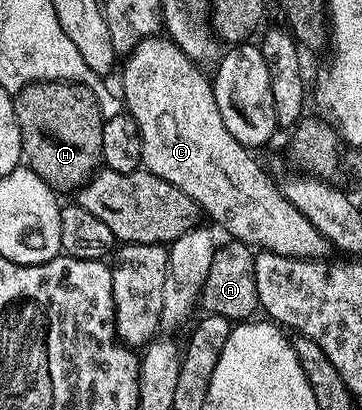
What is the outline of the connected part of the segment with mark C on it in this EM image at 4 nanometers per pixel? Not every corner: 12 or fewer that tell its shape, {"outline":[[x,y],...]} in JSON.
{"outline":[[173,38],[130,53],[141,166],[231,240],[325,260],[331,242],[224,129]]}

